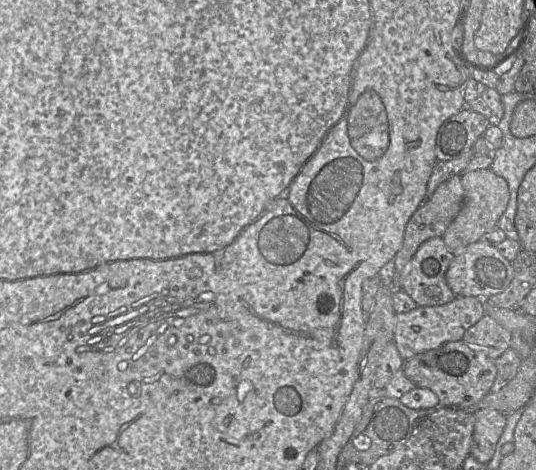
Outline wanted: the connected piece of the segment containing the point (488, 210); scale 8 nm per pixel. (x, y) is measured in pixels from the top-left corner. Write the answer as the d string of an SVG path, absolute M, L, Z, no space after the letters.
M490 168L462 172L464 188L463 206L443 235L448 249L454 254L468 245L482 240L482 236L498 227L498 222L507 210L511 199L510 185L507 180L495 174Z

